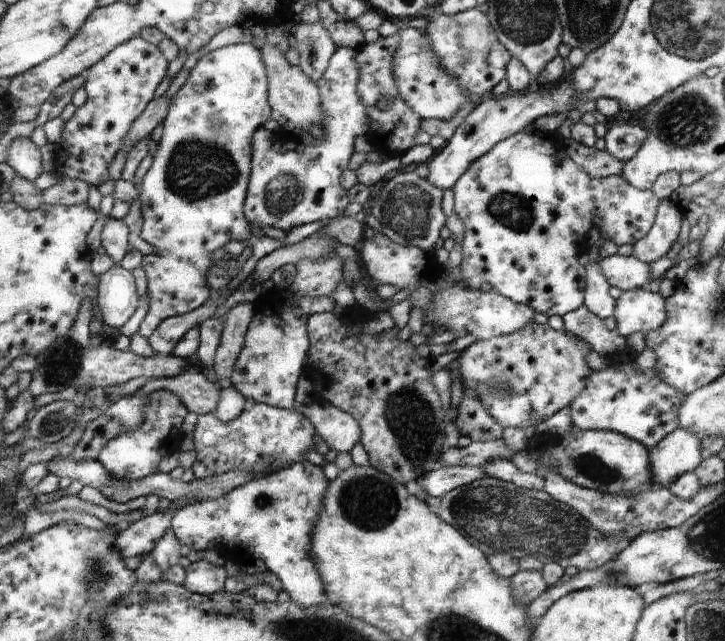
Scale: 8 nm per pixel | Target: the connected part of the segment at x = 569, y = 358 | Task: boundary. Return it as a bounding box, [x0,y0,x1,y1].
[450,322,588,429]

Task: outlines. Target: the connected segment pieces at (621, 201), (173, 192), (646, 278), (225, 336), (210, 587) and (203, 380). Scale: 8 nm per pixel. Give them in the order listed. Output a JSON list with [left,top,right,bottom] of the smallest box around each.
[[453,131,656,317],[137,43,271,339],[599,254,652,292],[214,303,256,380],[184,561,228,595],[134,368,222,415]]

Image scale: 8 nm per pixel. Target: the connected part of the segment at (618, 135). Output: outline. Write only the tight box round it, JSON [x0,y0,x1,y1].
[604,124,648,164]

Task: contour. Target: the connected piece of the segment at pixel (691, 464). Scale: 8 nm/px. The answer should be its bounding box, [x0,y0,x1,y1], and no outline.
[649,426,703,487]

